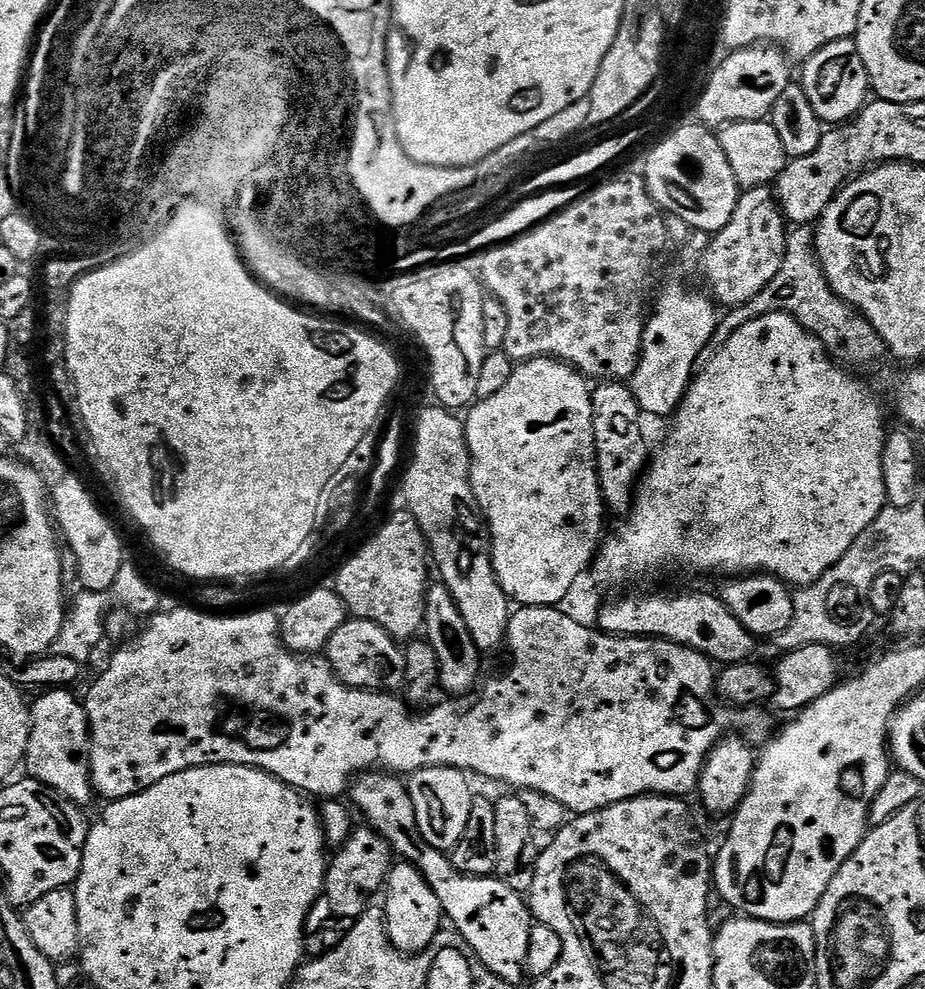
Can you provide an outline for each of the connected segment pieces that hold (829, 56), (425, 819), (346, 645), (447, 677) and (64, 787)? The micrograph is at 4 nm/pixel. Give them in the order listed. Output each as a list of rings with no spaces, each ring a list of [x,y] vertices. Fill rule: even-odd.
[[[855,39],[830,42],[830,46],[822,46],[818,54],[803,61],[804,73],[799,73],[798,83],[806,90],[806,98],[810,98],[810,106],[814,106],[814,114],[828,126],[839,126],[852,119],[864,107],[870,96],[868,71],[862,62],[862,54],[858,54]]]
[[[423,768],[407,777],[406,787],[414,802],[414,814],[418,818],[418,830],[430,846],[450,850],[462,838],[466,822],[470,818],[470,806],[474,789],[468,785],[469,777],[458,768]]]
[[[349,618],[328,639],[326,659],[337,678],[351,688],[396,690],[403,685],[404,653],[401,645],[382,626],[369,620]]]
[[[443,582],[433,583],[428,589],[422,632],[428,644],[434,646],[434,654],[437,655],[439,687],[444,687],[452,696],[464,696],[472,687],[475,689],[481,679],[482,654],[478,650],[474,638],[470,638],[470,630],[466,630],[466,622],[462,622],[462,614],[458,610],[450,590]],[[476,679],[478,679],[477,684]]]
[[[49,688],[41,691],[36,701],[31,701],[32,725],[22,764],[25,769],[28,767],[31,779],[84,806],[94,796],[88,769],[88,716],[83,703],[70,693],[68,688]]]

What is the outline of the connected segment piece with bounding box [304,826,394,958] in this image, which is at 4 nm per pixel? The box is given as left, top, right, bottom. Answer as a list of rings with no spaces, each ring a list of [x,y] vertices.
[[[367,826],[357,827],[352,831],[348,839],[339,845],[337,852],[340,853],[331,857],[328,873],[324,876],[324,889],[304,923],[306,952],[312,958],[324,955],[334,946],[338,946],[338,942],[342,942],[345,925],[357,920],[365,908],[369,907],[371,900],[368,899],[385,887],[394,863],[394,853],[388,843],[373,828]]]

